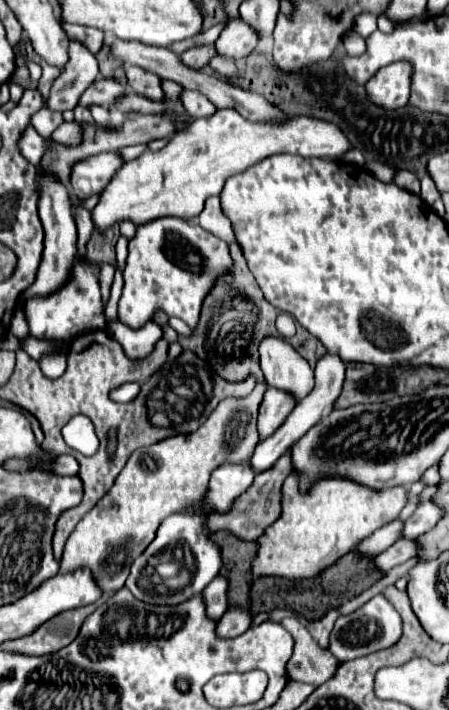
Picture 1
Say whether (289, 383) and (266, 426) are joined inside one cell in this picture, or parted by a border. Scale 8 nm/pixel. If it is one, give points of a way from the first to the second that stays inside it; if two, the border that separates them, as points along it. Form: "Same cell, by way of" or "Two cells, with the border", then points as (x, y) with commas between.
Two cells, with the border (267, 387), (281, 390), (283, 391), (283, 393), (288, 393), (297, 403)

